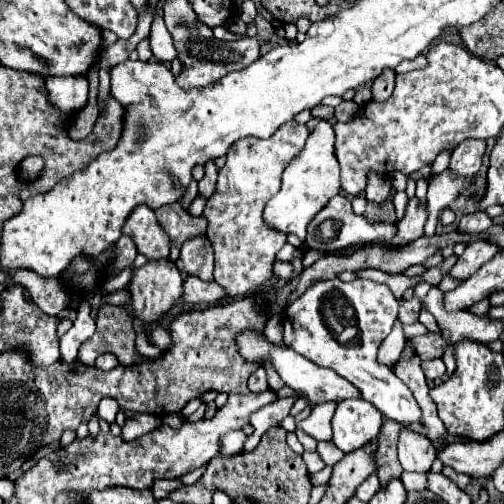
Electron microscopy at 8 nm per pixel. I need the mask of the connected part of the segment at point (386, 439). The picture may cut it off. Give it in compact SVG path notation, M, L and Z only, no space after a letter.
M386 419L382 421L382 429L380 429L380 441L378 441L378 451L376 451L376 465L378 465L378 477L380 483L384 483L390 477L400 477L402 467L396 455L396 447L398 447L398 435L402 431L402 425Z

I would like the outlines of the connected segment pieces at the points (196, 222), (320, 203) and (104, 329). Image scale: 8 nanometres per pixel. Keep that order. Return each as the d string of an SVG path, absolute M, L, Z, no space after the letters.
M180 203L164 205L156 211L156 217L162 225L162 229L168 233L172 243L172 261L178 259L180 247L188 237L194 237L198 233L204 233L206 219L204 217L192 217Z
M320 119L314 131L308 135L308 141L302 147L302 151L286 167L282 175L280 191L268 201L268 207L264 209L264 217L268 219L268 225L280 231L292 231L302 241L306 239L308 223L334 195L340 193L340 163L334 153L334 145L336 145L336 133L332 123Z
M102 305L96 313L96 333L82 343L78 359L92 365L98 355L114 353L122 365L136 363L140 353L134 347L132 317L120 305Z

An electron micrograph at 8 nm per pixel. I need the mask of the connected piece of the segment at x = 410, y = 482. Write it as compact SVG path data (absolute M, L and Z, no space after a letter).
M402 473L402 483L408 491L424 491L428 489L428 477L418 475L418 473Z

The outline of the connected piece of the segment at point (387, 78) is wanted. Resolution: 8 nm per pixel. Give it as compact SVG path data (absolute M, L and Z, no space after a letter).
M384 71L384 75L380 75L374 83L372 83L372 101L386 101L390 99L392 95L392 89L394 89L394 77L396 73L394 71Z

